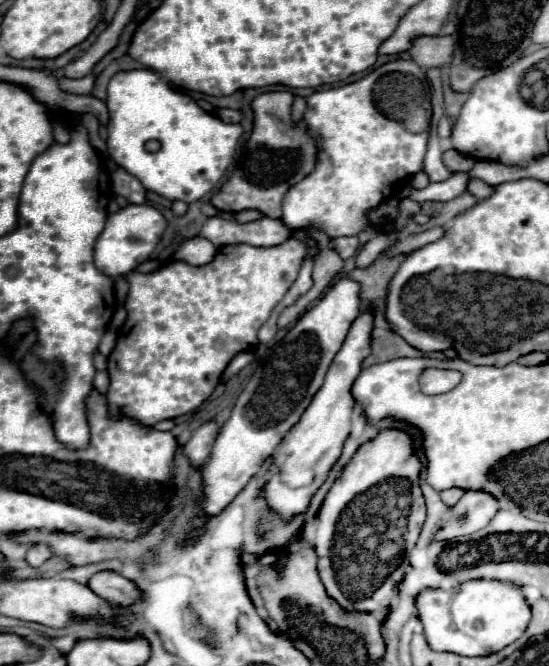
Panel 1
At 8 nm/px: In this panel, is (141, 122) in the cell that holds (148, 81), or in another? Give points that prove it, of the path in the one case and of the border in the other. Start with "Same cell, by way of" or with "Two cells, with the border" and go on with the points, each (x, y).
Same cell, by way of (140, 99)

